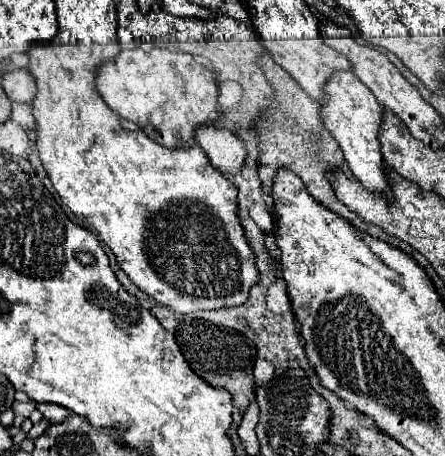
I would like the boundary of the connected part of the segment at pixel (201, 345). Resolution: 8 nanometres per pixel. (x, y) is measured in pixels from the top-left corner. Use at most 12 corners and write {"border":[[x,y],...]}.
{"border":[[183,315],[175,331],[189,367],[245,411],[255,399],[255,343]]}

